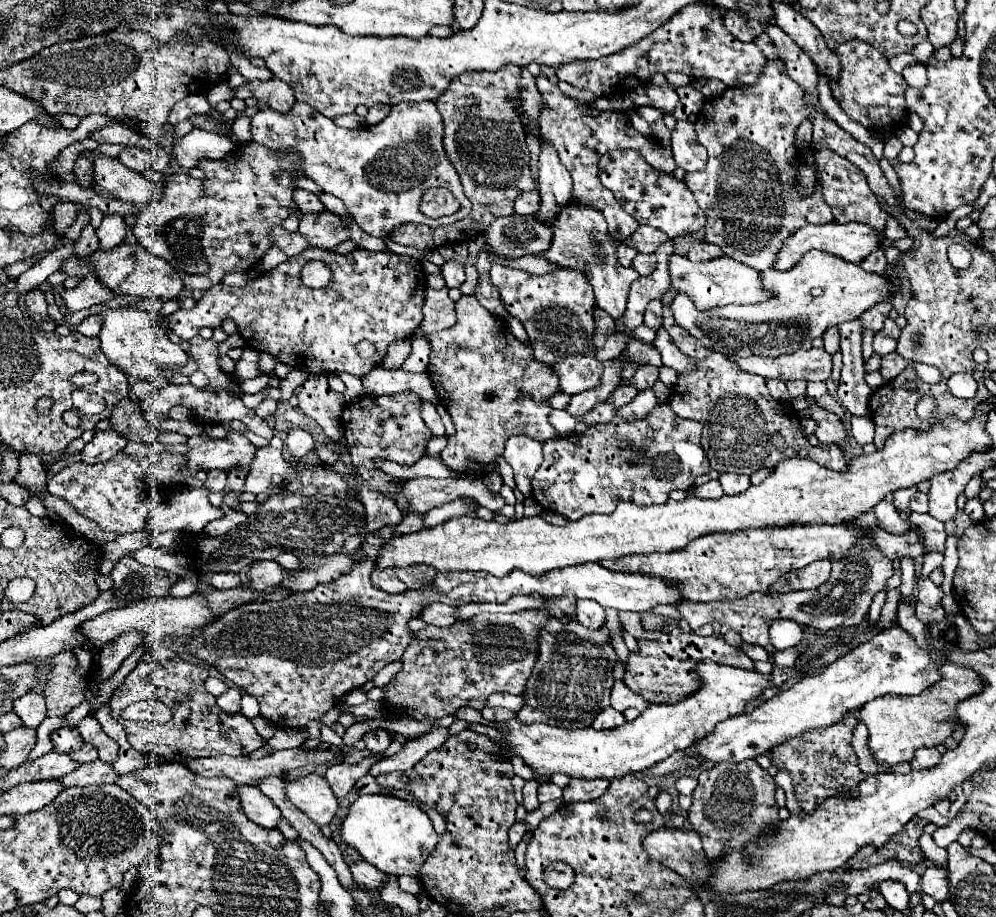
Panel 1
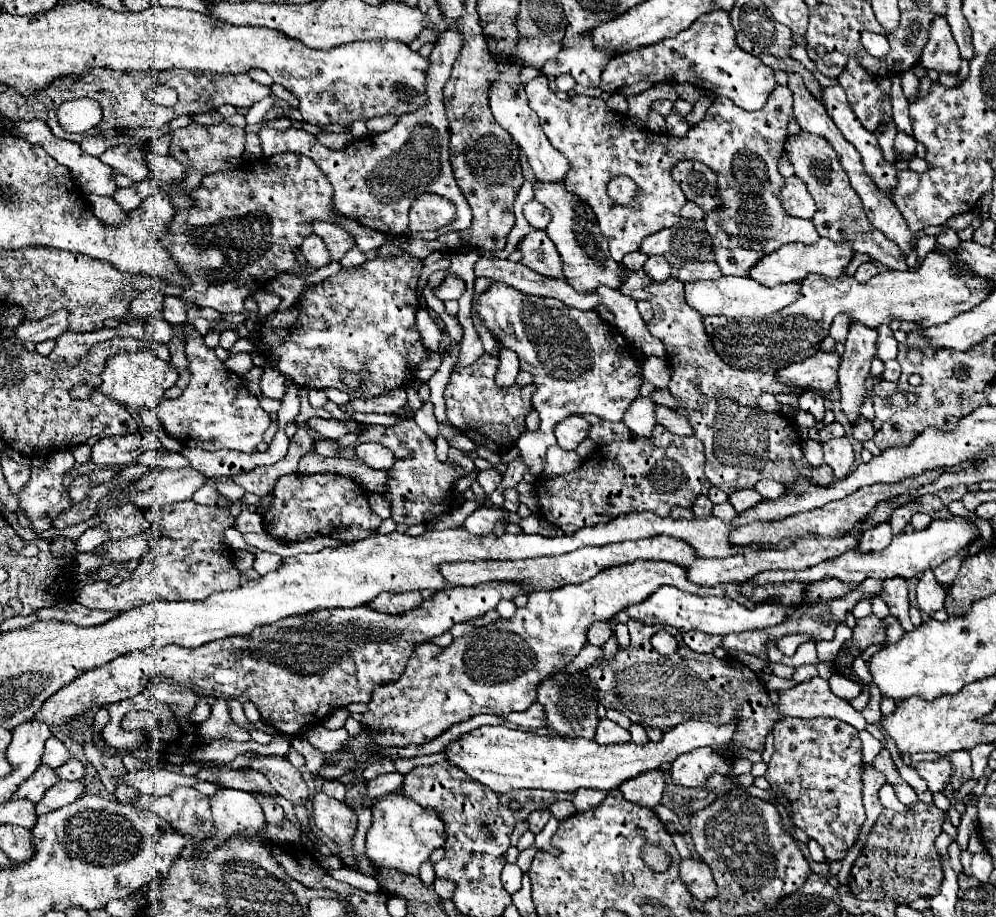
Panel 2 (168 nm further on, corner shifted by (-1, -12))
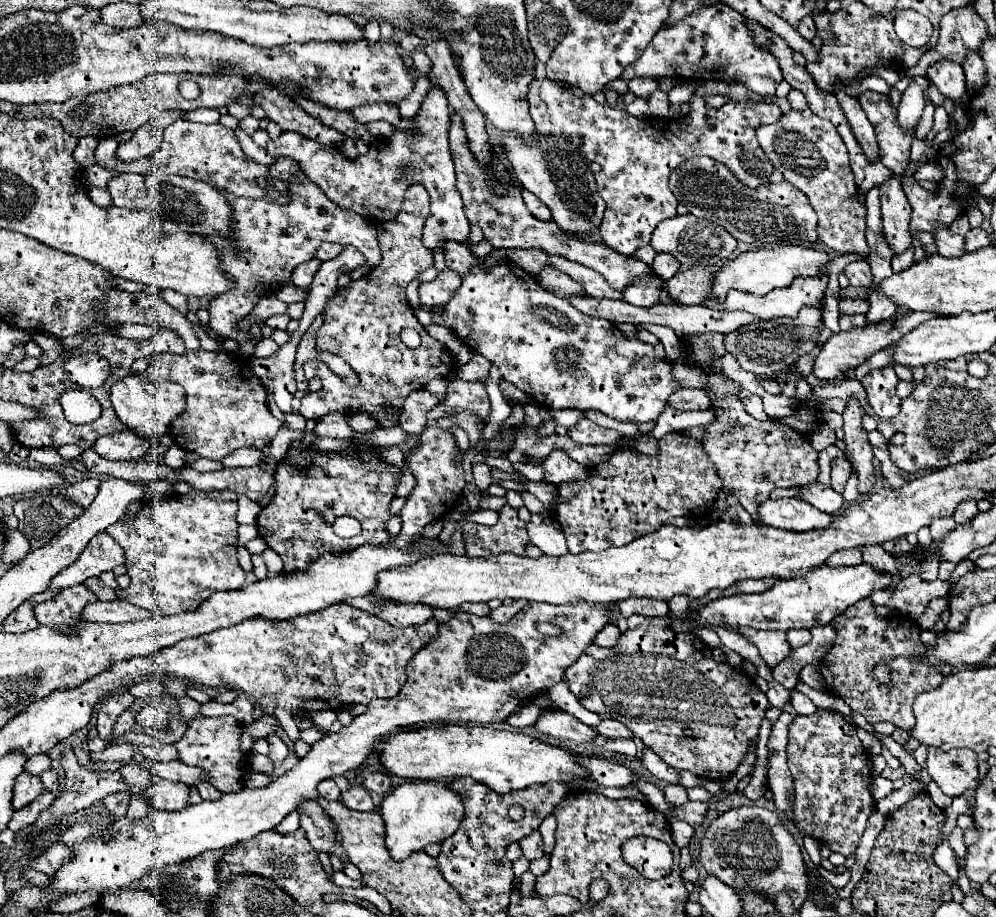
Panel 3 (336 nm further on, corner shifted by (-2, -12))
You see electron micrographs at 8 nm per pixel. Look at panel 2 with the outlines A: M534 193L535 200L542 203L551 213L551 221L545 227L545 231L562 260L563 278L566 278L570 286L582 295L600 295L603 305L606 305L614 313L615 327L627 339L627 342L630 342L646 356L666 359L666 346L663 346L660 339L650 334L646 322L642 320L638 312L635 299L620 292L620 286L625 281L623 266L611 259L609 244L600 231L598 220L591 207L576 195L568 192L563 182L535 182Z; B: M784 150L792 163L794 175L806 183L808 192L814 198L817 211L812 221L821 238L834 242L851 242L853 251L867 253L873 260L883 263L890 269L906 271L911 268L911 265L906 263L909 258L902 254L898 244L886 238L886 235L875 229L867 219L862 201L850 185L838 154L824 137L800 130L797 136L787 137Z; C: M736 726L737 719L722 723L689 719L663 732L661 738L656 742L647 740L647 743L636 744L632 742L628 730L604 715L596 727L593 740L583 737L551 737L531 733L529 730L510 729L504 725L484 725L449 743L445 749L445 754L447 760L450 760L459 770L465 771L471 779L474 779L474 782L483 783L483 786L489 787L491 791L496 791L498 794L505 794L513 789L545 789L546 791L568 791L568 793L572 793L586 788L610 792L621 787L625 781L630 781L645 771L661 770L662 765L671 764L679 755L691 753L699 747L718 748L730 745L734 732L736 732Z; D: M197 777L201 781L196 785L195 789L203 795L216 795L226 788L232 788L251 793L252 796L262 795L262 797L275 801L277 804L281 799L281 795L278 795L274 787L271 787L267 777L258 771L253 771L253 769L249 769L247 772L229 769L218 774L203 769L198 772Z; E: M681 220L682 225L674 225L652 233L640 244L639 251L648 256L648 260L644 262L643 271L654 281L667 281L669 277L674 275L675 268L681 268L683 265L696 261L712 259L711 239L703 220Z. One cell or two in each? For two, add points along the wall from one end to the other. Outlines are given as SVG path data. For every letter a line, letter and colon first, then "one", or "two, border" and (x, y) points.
A: two, border (619, 290), (601, 285), (595, 291), (596, 293)
B: one
C: two, border (593, 740), (601, 744), (620, 743), (631, 740)
D: two, border (201, 781), (210, 780), (226, 787)
E: two, border (648, 257), (660, 255), (674, 268)

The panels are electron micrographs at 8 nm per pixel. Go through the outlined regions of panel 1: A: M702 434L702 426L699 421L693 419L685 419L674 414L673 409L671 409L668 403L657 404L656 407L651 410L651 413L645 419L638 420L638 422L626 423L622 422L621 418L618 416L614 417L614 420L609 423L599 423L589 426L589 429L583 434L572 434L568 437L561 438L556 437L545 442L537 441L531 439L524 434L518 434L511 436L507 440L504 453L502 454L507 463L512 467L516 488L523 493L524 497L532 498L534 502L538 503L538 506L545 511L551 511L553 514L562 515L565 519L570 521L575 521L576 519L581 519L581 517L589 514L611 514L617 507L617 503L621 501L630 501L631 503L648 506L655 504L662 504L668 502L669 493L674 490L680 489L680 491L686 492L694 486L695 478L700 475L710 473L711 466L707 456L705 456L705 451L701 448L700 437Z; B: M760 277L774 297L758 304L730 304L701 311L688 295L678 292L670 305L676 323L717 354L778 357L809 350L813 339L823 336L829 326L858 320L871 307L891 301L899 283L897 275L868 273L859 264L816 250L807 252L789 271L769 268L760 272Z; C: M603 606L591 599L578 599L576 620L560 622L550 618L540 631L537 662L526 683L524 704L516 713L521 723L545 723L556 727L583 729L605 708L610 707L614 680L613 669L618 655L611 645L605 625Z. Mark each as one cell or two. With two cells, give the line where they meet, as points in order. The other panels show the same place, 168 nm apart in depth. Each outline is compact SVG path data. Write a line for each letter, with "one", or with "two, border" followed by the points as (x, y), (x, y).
A: two, border (543, 442), (541, 448), (543, 458), (530, 478), (532, 497)
B: one
C: two, border (576, 619), (586, 628), (593, 629), (604, 626)

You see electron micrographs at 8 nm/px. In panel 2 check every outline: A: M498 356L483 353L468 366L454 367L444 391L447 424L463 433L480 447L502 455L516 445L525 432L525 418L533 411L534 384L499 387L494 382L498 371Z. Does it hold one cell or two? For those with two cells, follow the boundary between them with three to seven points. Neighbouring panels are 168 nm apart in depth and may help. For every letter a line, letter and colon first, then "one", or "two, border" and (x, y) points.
A: one

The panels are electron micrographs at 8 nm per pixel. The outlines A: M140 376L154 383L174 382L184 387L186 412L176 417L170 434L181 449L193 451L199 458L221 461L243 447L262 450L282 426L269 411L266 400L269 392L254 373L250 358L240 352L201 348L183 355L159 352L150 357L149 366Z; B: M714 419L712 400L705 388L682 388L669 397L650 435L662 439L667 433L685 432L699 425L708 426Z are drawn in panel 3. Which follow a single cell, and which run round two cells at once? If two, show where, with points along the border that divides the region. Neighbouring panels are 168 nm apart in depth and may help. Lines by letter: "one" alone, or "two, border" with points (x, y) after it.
A: one
B: two, border (668, 404), (679, 410), (711, 409)

